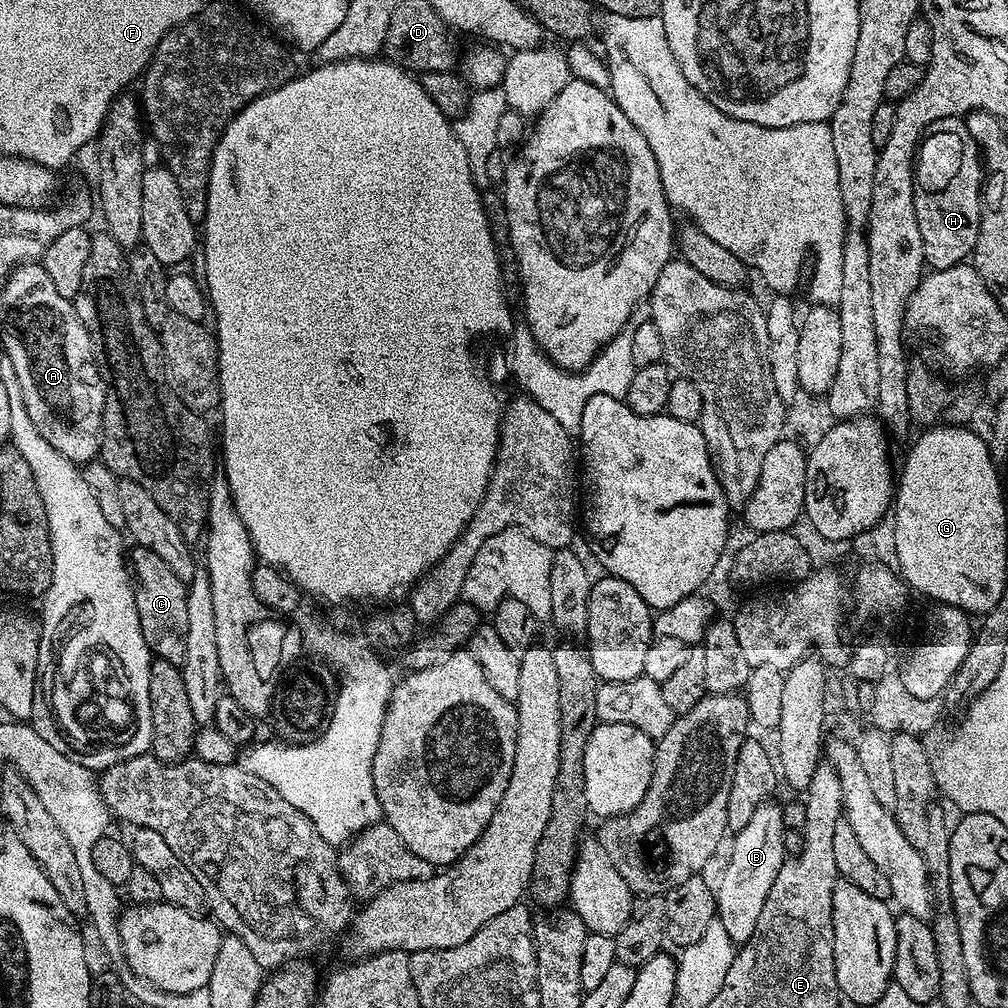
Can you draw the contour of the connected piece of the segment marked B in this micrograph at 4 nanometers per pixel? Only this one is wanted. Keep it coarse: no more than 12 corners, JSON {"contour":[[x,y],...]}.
{"contour":[[758,806],[714,888],[733,944],[754,934],[785,859],[783,810]]}

